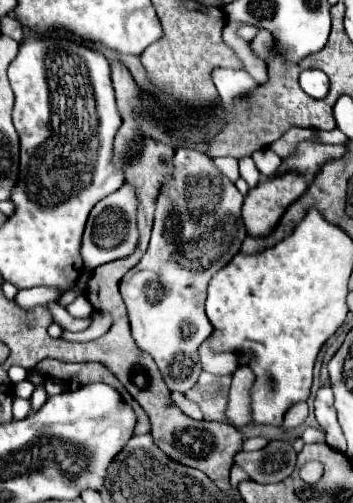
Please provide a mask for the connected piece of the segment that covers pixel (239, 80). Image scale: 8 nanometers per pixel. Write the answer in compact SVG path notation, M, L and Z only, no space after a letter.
M220 67L212 71L212 81L222 97L224 103L232 103L236 97L252 91L258 87L258 83L242 69L230 69L230 67Z

